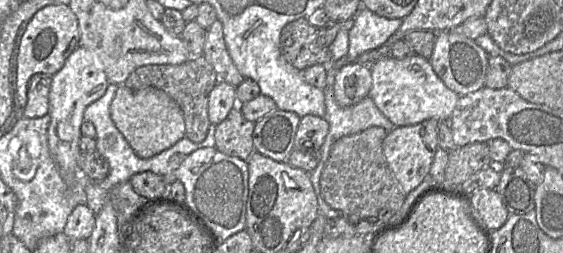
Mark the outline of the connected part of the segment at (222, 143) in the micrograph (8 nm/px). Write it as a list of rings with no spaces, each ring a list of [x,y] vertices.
[[[240,104],[232,108],[228,116],[215,127],[215,148],[221,153],[248,161],[256,152],[253,144],[255,122],[244,118]]]

